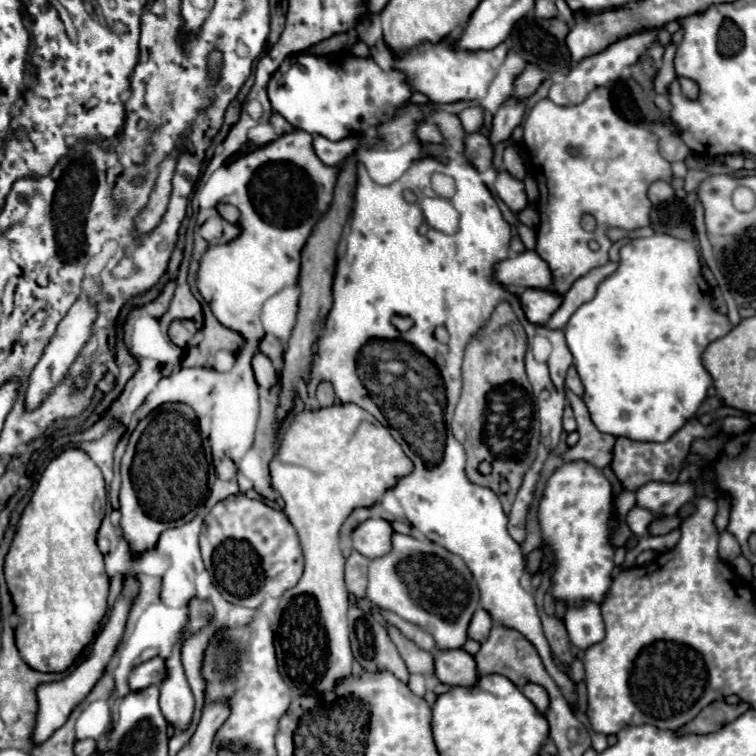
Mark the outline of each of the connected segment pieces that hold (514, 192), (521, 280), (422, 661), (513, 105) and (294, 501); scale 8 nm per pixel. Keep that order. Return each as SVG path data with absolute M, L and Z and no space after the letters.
M498 173L498 179L494 181L494 189L496 189L496 195L508 205L510 211L520 213L522 209L528 207L524 183L512 179L508 173Z
M536 251L520 253L518 257L510 257L496 265L494 269L494 281L502 287L514 289L514 287L534 287L534 289L546 289L552 285L552 273L538 257Z
M388 627L388 635L390 635L392 643L398 647L400 657L404 659L410 673L418 673L418 675L424 675L424 677L434 675L432 653L420 651L420 647L416 647L414 643L408 643L408 639L404 639L404 635L400 635L400 631L396 631L396 627Z
M510 97L508 101L504 101L504 103L500 105L498 113L494 115L494 123L492 123L492 131L490 131L490 141L492 141L492 145L510 139L512 129L514 129L516 125L520 125L524 111L526 111L524 99Z
M354 403L332 405L318 411L302 411L282 437L278 455L270 463L272 487L282 495L286 515L294 525L302 551L304 551L304 575L294 589L288 589L278 603L276 617L272 621L274 647L278 657L278 671L284 683L290 687L292 697L328 693L338 681L352 673L352 651L348 639L348 591L344 585L344 557L340 549L340 527L346 517L358 507L374 507L382 495L392 489L398 479L412 473L414 463L406 457L400 443L390 431L374 419L370 413Z

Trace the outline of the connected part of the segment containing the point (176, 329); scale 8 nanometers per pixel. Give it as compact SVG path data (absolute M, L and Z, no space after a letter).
M174 321L170 325L170 339L172 343L176 343L178 347L186 347L188 341L196 335L196 323L194 321Z

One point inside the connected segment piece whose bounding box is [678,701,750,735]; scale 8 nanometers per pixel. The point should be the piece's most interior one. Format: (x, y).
(712, 718)

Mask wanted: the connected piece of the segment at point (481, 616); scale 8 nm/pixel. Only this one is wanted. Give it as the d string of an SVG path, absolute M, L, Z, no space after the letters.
M478 609L474 613L474 619L472 619L470 627L468 627L468 637L478 641L478 643L484 643L488 639L488 635L490 635L490 629L492 629L490 613L484 611L484 609Z

